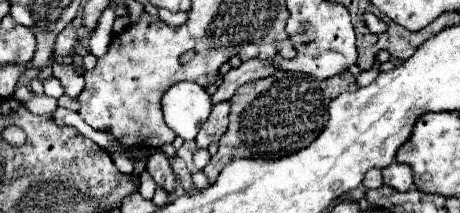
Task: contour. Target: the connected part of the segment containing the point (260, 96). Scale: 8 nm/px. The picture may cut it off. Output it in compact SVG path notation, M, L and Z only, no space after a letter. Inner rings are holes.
M275 70L267 78L259 78L241 86L231 100L229 128L219 140L219 152L203 168L209 184L213 184L219 172L235 158L283 158L301 148L307 148L321 134L329 120L329 102L351 90L357 90L357 82L349 70L329 80Z

